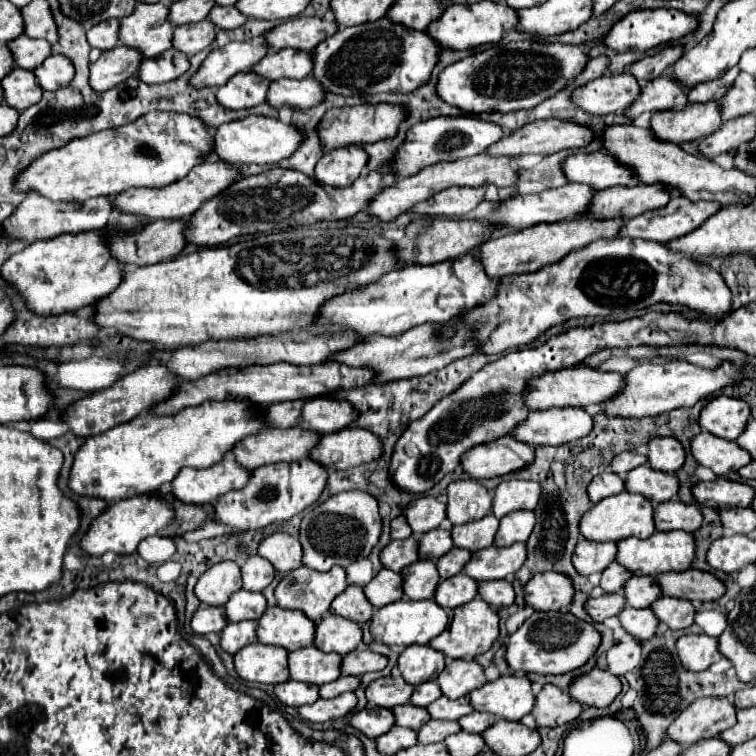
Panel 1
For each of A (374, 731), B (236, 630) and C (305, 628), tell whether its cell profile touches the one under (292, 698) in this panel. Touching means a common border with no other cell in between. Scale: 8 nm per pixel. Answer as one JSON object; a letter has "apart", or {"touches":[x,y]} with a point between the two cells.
{"A":"apart","B":"apart","C":"apart"}

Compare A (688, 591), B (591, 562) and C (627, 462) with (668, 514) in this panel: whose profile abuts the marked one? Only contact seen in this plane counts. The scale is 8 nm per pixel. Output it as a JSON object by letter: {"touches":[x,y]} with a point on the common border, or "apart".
{"A":"apart","B":"apart","C":"apart"}

